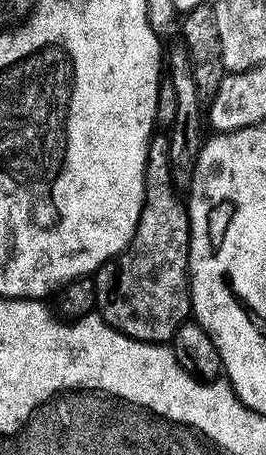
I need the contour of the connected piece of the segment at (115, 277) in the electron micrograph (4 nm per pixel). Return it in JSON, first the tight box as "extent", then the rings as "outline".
{"extent":[93,136,192,343],"outline":[[[152,136],[151,145],[147,148],[147,166],[143,176],[143,210],[135,234],[131,236],[127,248],[114,258],[113,264],[96,272],[93,280],[97,312],[107,324],[113,326],[118,333],[133,338],[134,341],[167,343],[170,342],[179,325],[192,316],[187,271],[191,228],[184,198],[177,192],[174,179],[171,177],[168,138],[159,136]]]}

